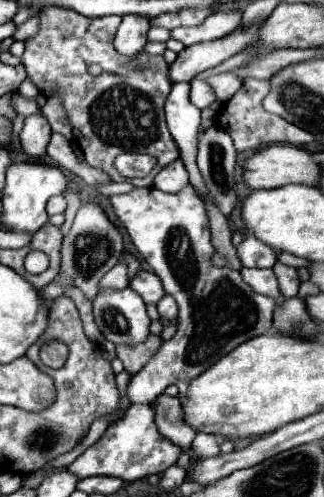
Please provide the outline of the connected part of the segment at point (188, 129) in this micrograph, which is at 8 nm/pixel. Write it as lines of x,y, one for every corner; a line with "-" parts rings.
175,83
171,87
169,99
165,101
165,115
167,127
181,151
181,159
188,171
190,184
208,201
215,203
209,196
196,163
197,131
201,124
201,110
189,101
189,83

